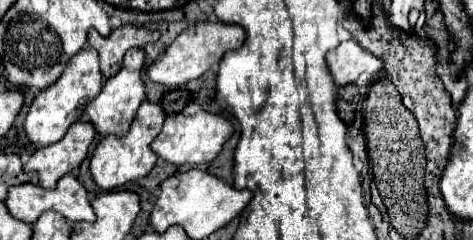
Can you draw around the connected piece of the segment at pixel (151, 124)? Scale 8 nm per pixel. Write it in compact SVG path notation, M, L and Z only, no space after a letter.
M145 99L137 111L135 121L131 123L129 131L123 137L107 135L95 147L95 153L91 157L91 167L89 167L93 181L103 189L117 189L129 181L145 177L157 161L157 155L151 149L151 141L161 133L165 117L167 117L167 113L163 111L163 107L159 103L151 103Z

